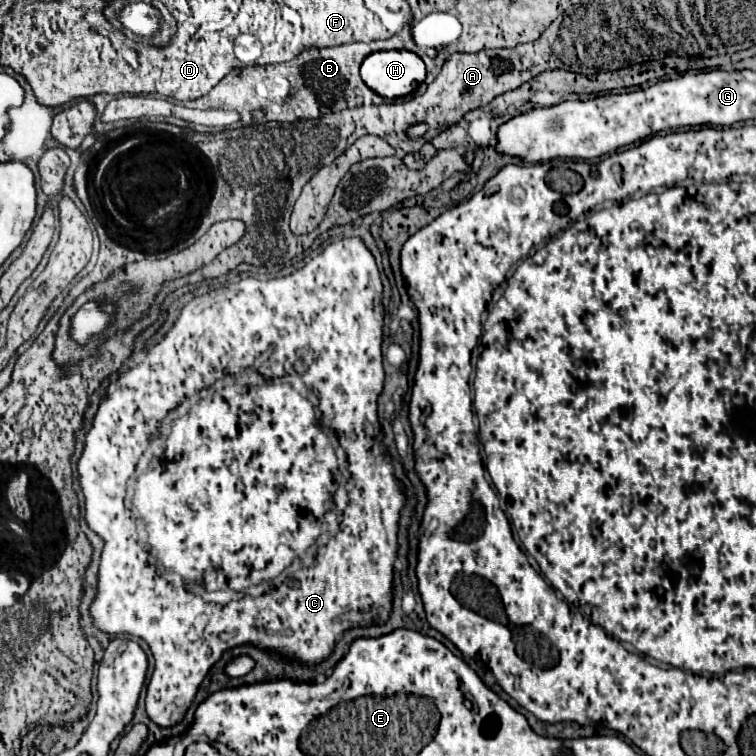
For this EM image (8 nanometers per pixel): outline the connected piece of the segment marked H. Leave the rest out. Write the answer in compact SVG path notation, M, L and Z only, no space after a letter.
M384 50L366 56L360 76L376 94L394 100L412 94L424 82L426 66L410 50Z

